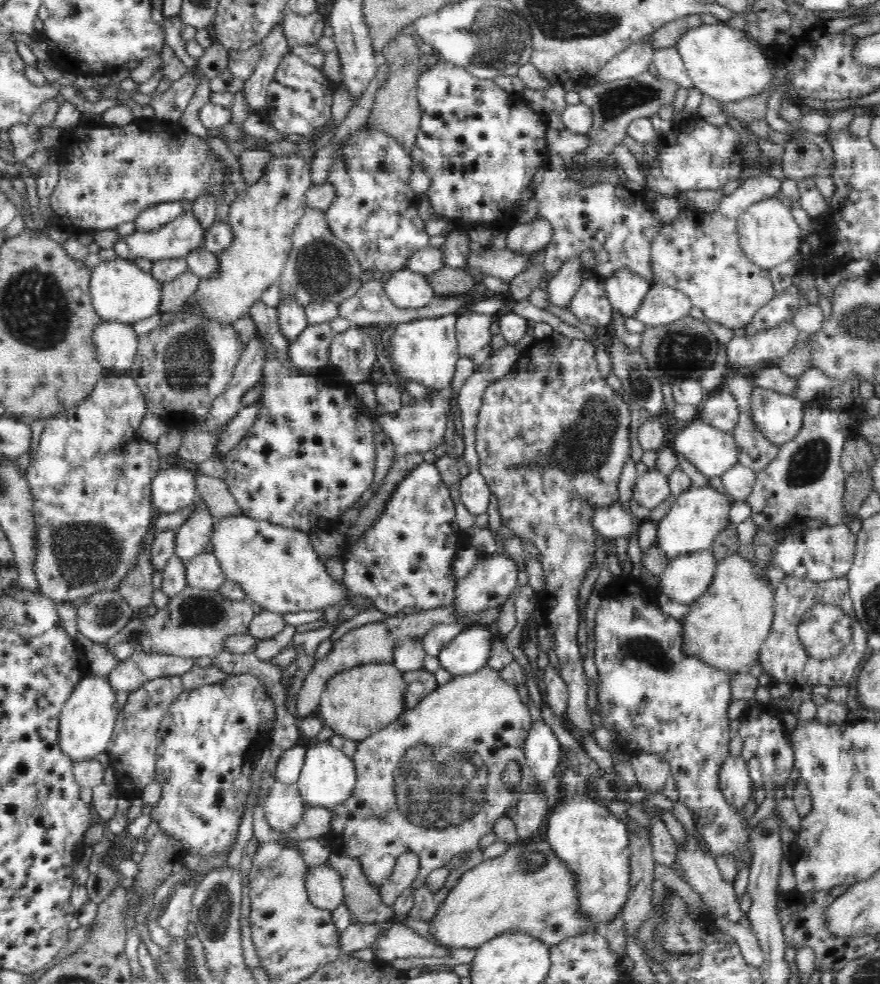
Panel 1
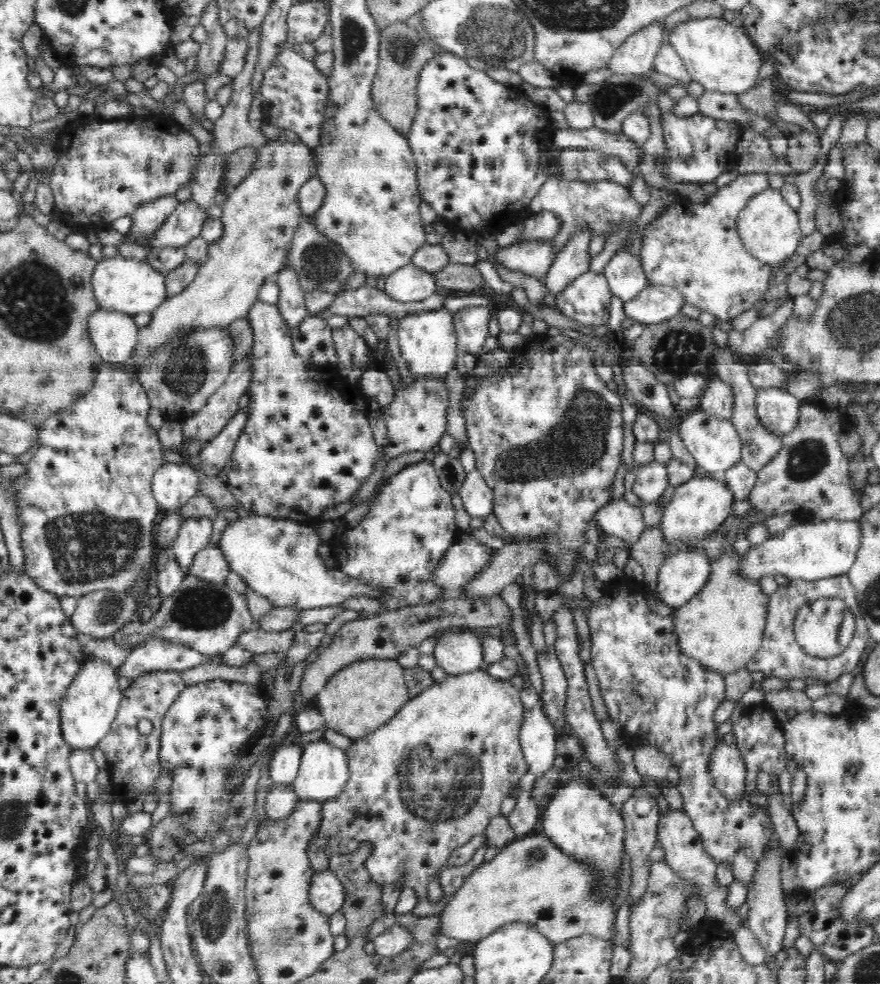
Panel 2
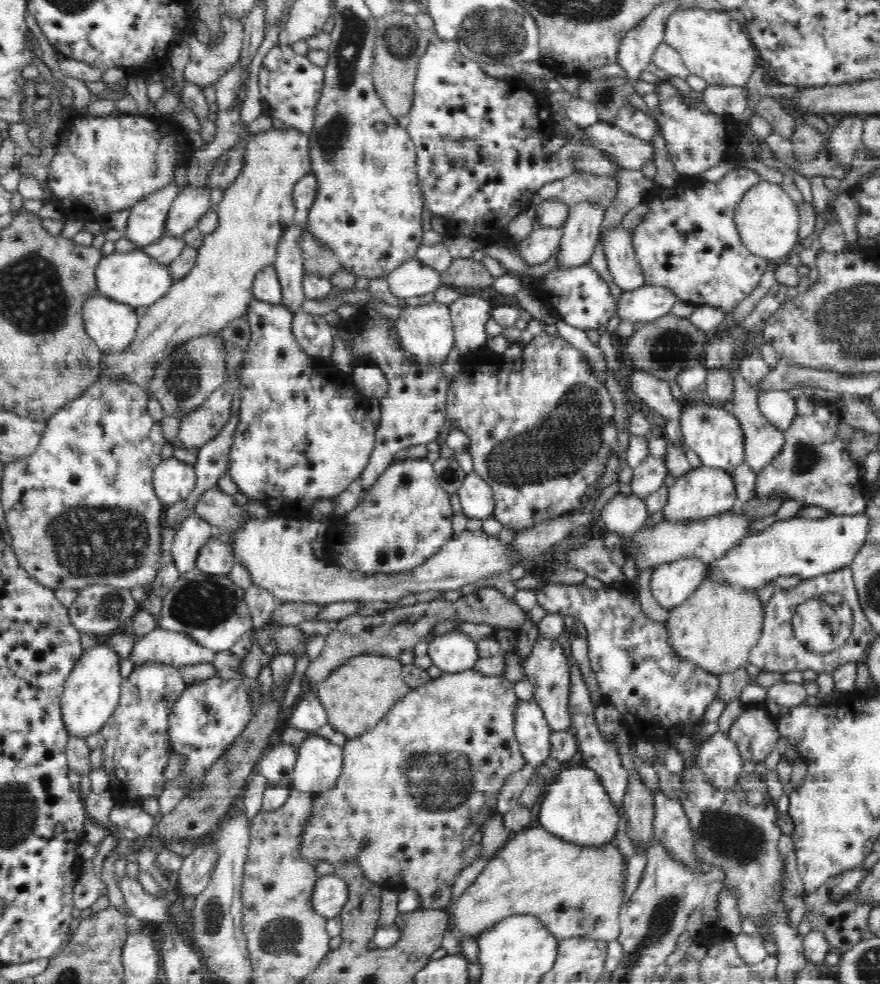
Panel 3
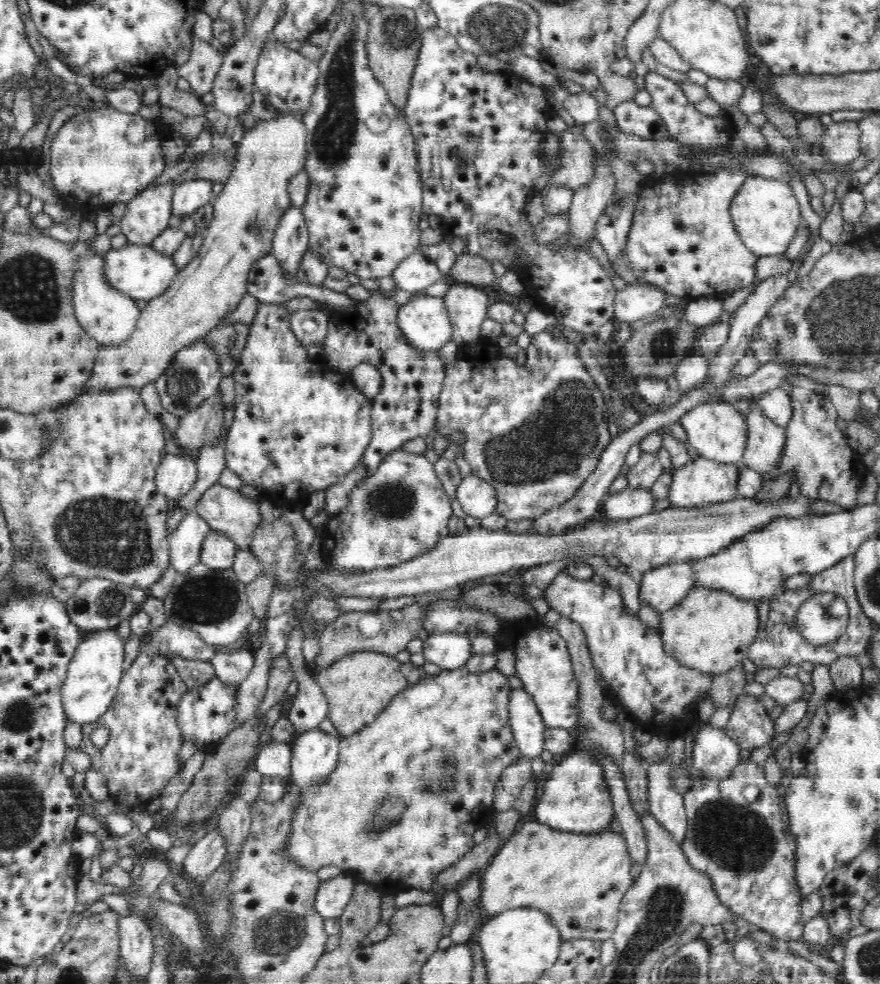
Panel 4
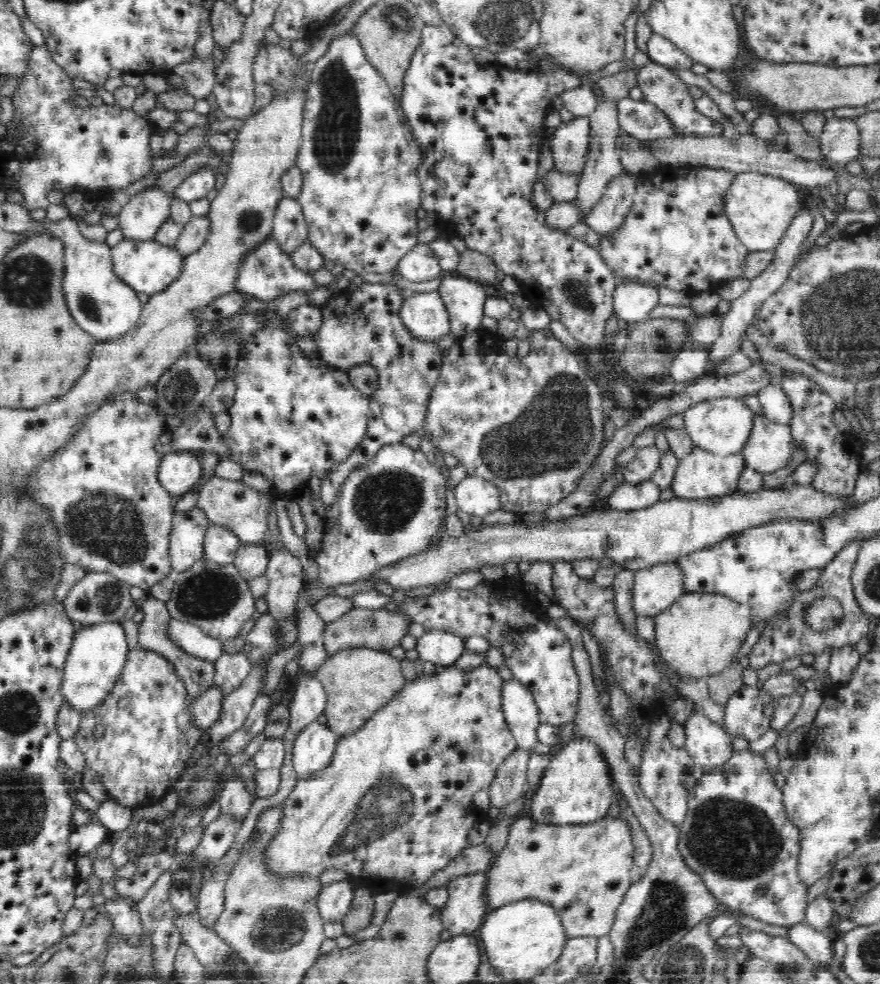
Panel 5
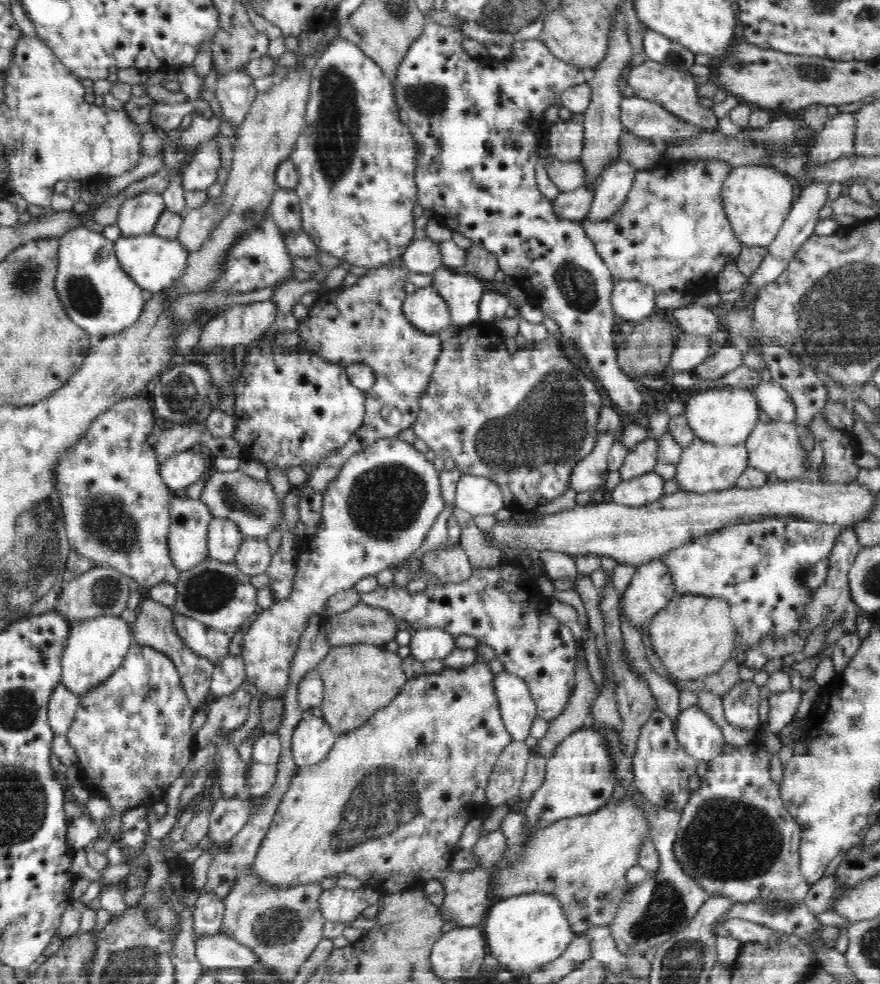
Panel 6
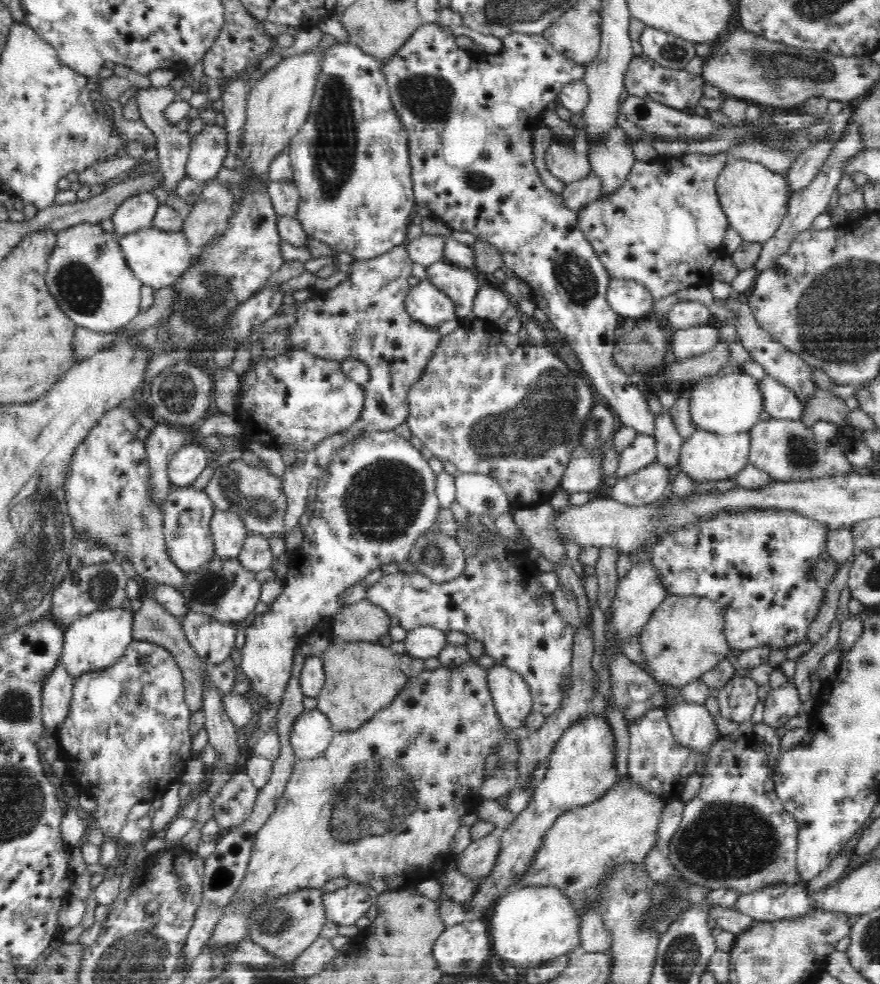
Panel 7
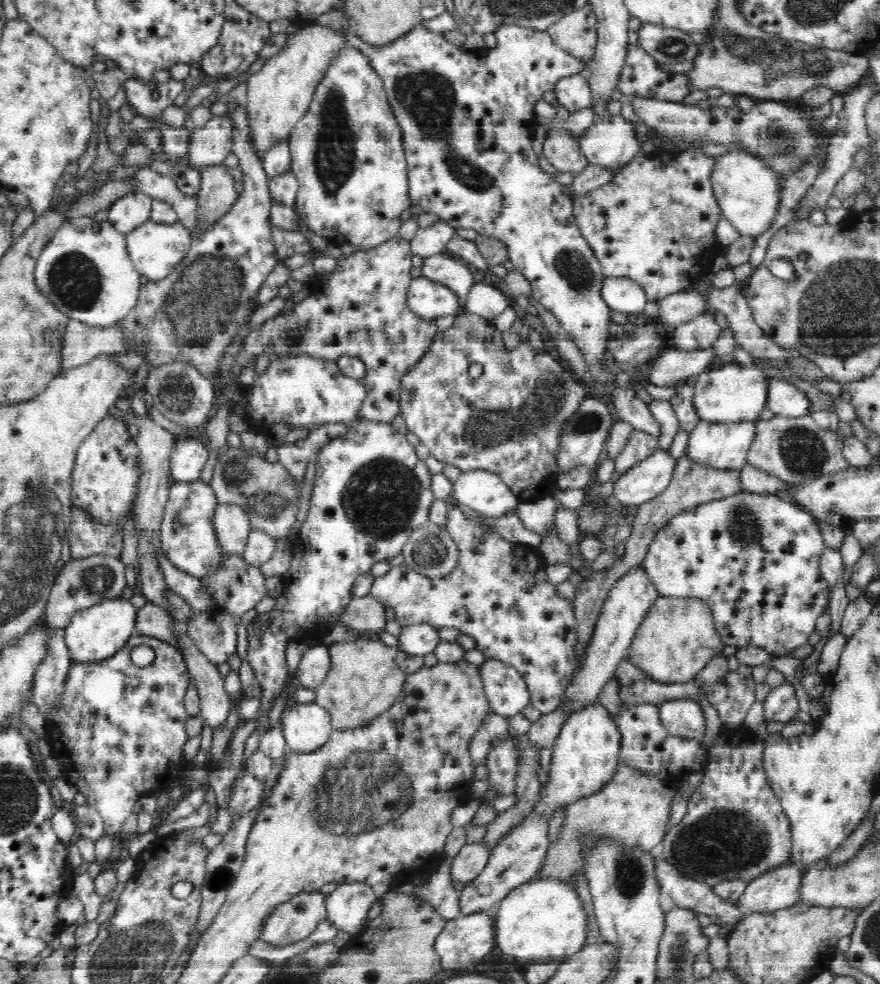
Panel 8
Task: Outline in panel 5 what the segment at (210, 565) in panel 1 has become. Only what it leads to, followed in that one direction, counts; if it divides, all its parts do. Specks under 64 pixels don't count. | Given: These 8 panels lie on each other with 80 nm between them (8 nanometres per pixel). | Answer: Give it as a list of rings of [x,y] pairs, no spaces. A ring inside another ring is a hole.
[[[210,525],[205,532],[202,558],[210,564],[218,566],[233,564],[239,546],[240,543],[232,535],[232,531]]]

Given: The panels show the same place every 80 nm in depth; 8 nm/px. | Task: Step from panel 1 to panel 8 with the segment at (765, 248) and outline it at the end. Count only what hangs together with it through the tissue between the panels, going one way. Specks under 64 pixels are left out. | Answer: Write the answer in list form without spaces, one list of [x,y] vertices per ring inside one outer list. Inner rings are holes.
[[[740,149],[722,153],[715,158],[716,165],[710,173],[710,180],[723,217],[731,222],[741,236],[760,236],[770,228],[778,213],[782,188],[780,179],[758,157]]]

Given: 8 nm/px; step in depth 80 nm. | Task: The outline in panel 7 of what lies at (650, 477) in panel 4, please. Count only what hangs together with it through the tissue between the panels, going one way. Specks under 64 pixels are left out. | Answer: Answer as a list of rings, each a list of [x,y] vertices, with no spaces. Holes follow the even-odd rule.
[[[638,433],[636,438],[633,438],[632,444],[619,455],[618,470],[615,475],[618,478],[630,477],[652,464],[653,460],[657,460],[656,439],[654,435]]]

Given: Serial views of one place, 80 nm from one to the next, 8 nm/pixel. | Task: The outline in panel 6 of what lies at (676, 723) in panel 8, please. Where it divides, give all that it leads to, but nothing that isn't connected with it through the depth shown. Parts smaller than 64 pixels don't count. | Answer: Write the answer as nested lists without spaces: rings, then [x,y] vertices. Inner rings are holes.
[[[696,705],[682,710],[677,720],[678,742],[696,762],[712,764],[730,748],[721,730],[706,713]]]

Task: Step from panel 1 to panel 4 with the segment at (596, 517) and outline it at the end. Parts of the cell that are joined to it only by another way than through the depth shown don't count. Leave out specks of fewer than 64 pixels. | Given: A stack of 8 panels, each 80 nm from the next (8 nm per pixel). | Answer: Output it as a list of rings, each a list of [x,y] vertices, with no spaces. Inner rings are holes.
[[[628,488],[613,495],[608,494],[602,508],[608,521],[627,523],[652,513],[654,501],[648,491]]]

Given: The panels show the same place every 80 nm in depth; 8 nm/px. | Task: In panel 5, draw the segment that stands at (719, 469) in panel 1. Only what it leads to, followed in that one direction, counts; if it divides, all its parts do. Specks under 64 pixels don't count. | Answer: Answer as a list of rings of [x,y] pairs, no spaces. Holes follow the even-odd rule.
[[[718,398],[710,402],[700,402],[694,408],[684,412],[684,423],[687,436],[696,449],[716,457],[740,456],[750,436],[753,424],[753,412],[743,405],[742,400]]]

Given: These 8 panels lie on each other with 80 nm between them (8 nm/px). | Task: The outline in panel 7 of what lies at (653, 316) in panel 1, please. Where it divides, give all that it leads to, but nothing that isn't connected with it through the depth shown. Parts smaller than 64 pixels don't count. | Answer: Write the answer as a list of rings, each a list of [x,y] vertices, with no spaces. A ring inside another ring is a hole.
[[[613,279],[609,282],[606,298],[620,316],[646,318],[655,301],[650,291],[640,282]]]

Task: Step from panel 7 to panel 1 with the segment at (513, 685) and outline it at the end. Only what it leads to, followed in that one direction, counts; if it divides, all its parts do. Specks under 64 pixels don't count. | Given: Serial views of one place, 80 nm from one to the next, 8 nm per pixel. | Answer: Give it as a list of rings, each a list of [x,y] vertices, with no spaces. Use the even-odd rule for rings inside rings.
[[[535,722],[525,744],[525,757],[539,782],[550,780],[558,772],[563,747],[554,731],[544,722]]]

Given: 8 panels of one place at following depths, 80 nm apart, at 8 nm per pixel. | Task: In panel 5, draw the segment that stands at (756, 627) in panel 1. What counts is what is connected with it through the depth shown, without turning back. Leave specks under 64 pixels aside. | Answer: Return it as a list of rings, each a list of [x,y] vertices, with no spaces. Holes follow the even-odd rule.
[[[702,590],[684,593],[674,604],[654,616],[655,642],[669,666],[682,675],[702,679],[721,673],[738,662],[748,632],[756,626],[748,607],[725,594]]]

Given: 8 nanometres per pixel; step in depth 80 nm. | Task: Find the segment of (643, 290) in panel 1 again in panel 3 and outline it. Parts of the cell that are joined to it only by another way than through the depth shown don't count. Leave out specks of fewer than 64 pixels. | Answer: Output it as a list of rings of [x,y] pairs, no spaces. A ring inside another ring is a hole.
[[[619,225],[601,240],[600,244],[603,243],[605,249],[608,274],[614,286],[620,288],[622,293],[632,292],[646,286],[646,277],[634,250],[632,234]]]

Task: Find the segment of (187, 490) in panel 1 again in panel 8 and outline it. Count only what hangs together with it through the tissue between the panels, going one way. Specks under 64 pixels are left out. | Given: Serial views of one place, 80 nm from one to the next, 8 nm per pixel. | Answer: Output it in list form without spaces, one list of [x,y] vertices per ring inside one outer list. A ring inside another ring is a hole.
[[[197,439],[176,441],[170,453],[169,478],[176,482],[199,480],[208,462],[208,451],[208,447]]]

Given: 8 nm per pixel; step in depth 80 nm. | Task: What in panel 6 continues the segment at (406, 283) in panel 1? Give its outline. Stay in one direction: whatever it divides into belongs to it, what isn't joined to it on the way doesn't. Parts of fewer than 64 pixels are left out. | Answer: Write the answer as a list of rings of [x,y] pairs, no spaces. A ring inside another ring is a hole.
[[[432,239],[415,240],[405,253],[401,256],[406,271],[410,274],[422,274],[422,276],[433,276],[443,268],[440,249]]]

